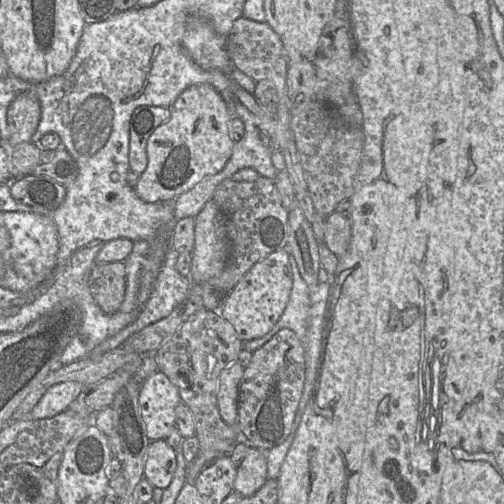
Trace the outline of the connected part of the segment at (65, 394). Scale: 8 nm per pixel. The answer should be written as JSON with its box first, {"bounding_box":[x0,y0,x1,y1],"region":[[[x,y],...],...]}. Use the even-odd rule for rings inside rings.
{"bounding_box":[30,381,84,419],"region":[[[73,381],[51,386],[32,409],[30,419],[51,418],[67,410],[83,389],[84,386],[81,383]]]}

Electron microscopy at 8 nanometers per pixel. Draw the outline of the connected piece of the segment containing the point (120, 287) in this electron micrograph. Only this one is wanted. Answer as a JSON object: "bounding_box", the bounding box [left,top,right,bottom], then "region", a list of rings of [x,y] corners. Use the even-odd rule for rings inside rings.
{"bounding_box":[88,263,125,313],"region":[[[125,263],[94,264],[89,275],[88,288],[95,303],[104,313],[117,312],[125,297]]]}

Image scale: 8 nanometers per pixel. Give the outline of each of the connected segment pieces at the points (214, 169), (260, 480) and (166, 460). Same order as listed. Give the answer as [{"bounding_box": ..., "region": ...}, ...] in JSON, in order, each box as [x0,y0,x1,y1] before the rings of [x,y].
[{"bounding_box":[134,84,235,203],"region":[[[198,84],[183,91],[171,106],[169,120],[161,124],[147,141],[148,164],[134,188],[136,195],[147,203],[173,202],[205,177],[223,170],[232,155],[235,144],[228,130],[231,119],[224,99],[211,85]]]},{"bounding_box":[234,447,267,497],"region":[[[251,447],[238,466],[234,480],[234,491],[244,497],[252,496],[263,486],[267,479],[266,454],[257,448]]]},{"bounding_box":[144,439,177,488],"region":[[[165,439],[151,441],[144,466],[144,478],[153,487],[167,488],[177,467],[175,449]]]}]

